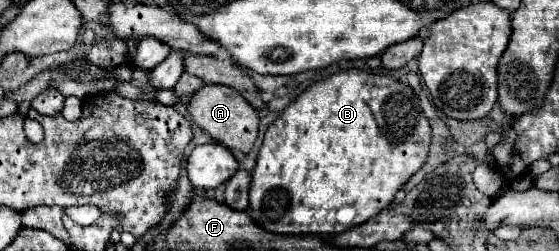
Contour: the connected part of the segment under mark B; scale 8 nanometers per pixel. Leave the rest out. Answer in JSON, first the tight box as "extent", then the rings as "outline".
{"extent":[247,69,431,235],"outline":[[[349,69],[349,71],[335,73],[323,81],[317,81],[305,93],[301,93],[293,103],[289,103],[289,107],[281,113],[281,117],[267,129],[265,139],[259,149],[255,169],[251,171],[249,209],[247,211],[251,213],[251,219],[255,225],[263,227],[265,231],[273,231],[277,235],[339,235],[345,229],[359,225],[389,207],[395,193],[403,187],[403,183],[407,183],[409,177],[425,163],[427,153],[429,153],[429,143],[431,143],[431,127],[429,127],[425,113],[421,111],[419,97],[415,97],[411,87],[407,87],[387,75],[365,73],[361,69]]]}

